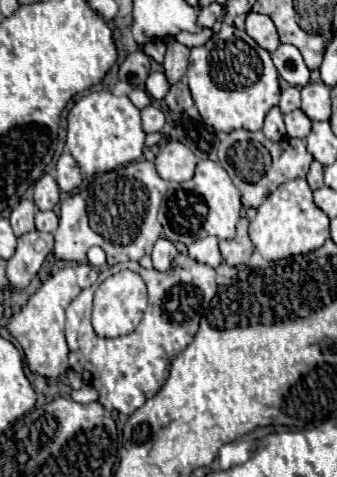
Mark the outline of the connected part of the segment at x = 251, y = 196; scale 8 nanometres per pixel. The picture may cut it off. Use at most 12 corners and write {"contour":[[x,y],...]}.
{"contour":[[234,130],[218,162],[258,208],[314,158],[300,138]]}

